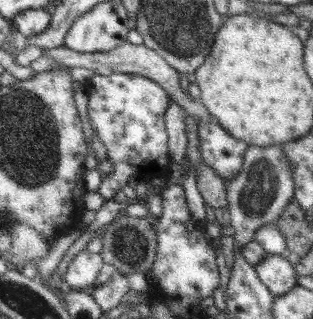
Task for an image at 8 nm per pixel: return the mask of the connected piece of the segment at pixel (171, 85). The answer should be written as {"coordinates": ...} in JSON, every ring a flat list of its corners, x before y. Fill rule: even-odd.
{"coordinates":[[126,41,122,46,117,46,108,52,76,52,65,47,64,44,58,48,51,48,45,50,45,56,53,64,58,64,60,67,70,68,88,68,93,70,95,74,139,74,143,77,153,80,156,84,159,84,167,95,170,95,170,99,175,102,178,106,184,109,184,112,188,116,193,118,200,118,201,120,210,120,208,116,211,116,209,110,200,102,196,101,190,96,187,90,182,89,181,85,184,81,183,76,172,66,169,65,167,60,164,60,160,54,154,49,148,48,148,46,136,45]]}

